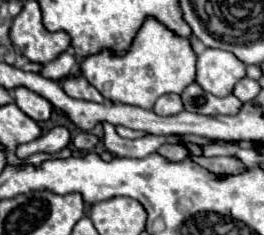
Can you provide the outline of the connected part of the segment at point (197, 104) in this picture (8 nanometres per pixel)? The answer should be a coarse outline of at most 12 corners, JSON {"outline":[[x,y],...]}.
{"outline":[[199,84],[181,94],[185,110],[197,114],[237,114],[237,96],[217,98]]}

